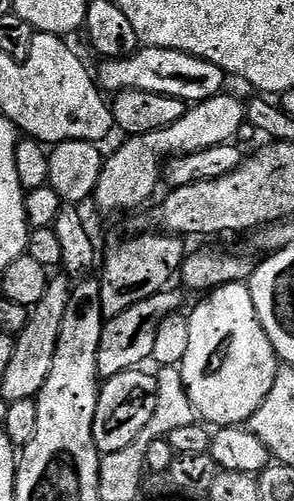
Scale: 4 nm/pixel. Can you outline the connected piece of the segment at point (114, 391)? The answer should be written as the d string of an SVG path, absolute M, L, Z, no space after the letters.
M142 369L123 372L107 378L101 384L92 428L92 439L98 453L107 455L125 452L150 421L154 408L157 407L157 383L153 374L148 375L144 372Z

